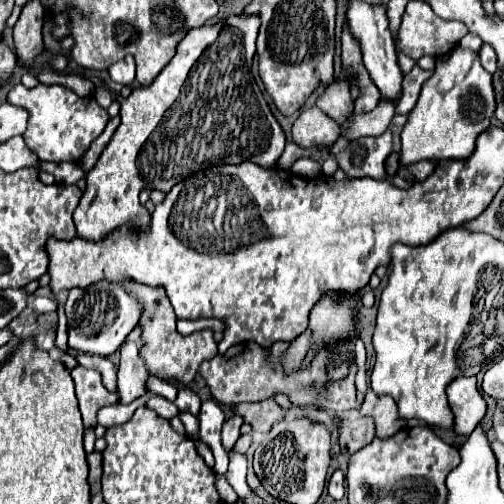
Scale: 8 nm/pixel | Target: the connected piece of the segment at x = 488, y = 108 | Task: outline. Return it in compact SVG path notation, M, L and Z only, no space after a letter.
M453 48L449 54L437 58L435 74L431 80L427 80L421 88L419 100L415 108L409 112L407 122L401 132L401 164L411 166L419 160L461 160L467 158L475 148L475 138L491 126L495 108L495 94L491 86L491 74L481 68L481 62L477 60L477 52L473 50L459 50Z

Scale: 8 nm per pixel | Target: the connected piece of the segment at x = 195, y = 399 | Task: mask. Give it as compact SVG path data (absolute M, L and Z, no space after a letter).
M179 386L179 394L177 394L177 398L175 398L175 406L177 406L177 408L181 408L181 410L191 412L193 416L197 416L197 414L199 414L201 400L199 400L199 396L197 396L195 392L191 392L189 388Z

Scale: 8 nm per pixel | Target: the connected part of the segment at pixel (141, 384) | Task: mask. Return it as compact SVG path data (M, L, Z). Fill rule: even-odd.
M127 342L119 354L119 400L131 404L135 398L147 392L149 372L145 362L139 358L139 348L135 342Z

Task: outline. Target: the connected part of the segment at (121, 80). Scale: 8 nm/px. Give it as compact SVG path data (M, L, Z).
M125 56L123 60L115 62L109 68L109 76L117 84L123 84L123 86L133 84L133 80L135 80L135 62L133 62L133 58L131 56Z

